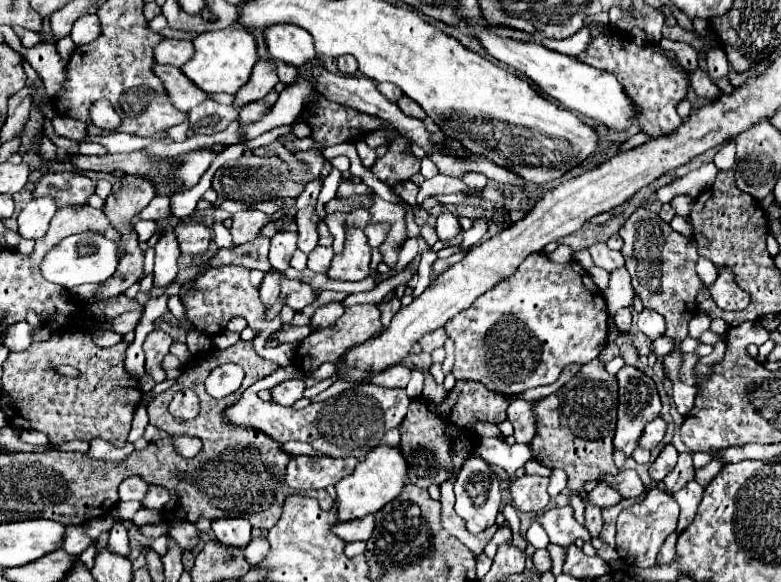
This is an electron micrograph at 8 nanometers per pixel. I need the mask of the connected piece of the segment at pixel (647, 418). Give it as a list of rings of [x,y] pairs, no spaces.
[[[633,366],[621,368],[617,372],[617,382],[619,382],[619,408],[617,408],[617,430],[615,430],[613,444],[617,450],[623,450],[627,456],[631,456],[631,452],[637,448],[637,440],[641,436],[643,426],[651,422],[651,418],[659,416],[661,400],[655,382]]]

